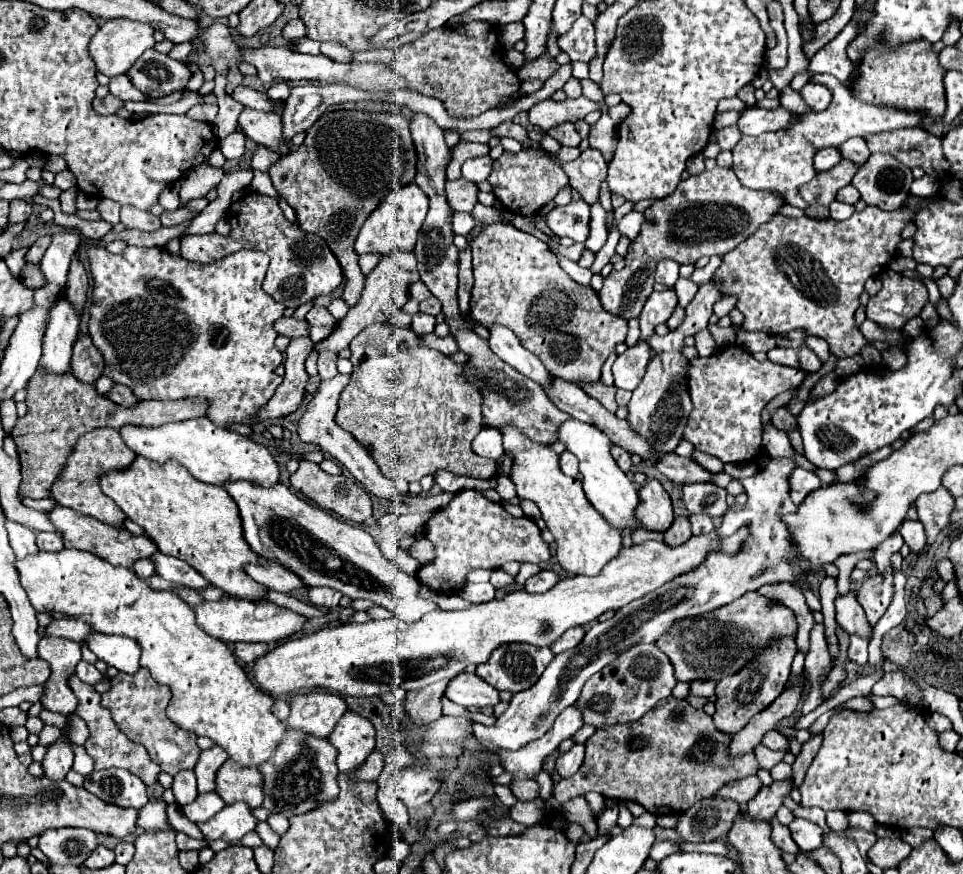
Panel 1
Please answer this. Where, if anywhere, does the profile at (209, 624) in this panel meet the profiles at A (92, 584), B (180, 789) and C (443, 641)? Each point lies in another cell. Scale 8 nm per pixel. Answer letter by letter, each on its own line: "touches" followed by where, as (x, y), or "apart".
A: touches (206, 632)
B: apart
C: touches (282, 641)

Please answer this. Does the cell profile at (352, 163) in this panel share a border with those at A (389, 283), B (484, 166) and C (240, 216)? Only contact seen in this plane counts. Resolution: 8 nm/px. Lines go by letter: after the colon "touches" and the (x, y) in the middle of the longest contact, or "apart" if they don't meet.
A: touches (361, 293)
B: apart
C: touches (328, 248)

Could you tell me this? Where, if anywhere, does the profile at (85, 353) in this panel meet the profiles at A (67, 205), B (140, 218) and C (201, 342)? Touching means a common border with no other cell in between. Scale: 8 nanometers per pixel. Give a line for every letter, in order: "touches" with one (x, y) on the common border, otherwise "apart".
A: apart
B: apart
C: touches (99, 351)

